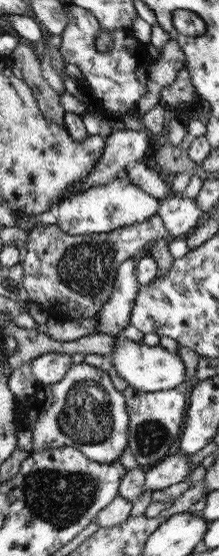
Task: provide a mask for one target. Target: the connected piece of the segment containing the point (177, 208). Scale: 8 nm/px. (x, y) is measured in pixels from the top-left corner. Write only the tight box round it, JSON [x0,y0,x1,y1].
[158,196,202,240]

